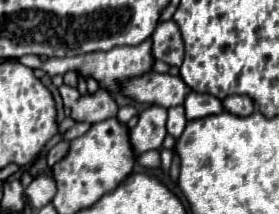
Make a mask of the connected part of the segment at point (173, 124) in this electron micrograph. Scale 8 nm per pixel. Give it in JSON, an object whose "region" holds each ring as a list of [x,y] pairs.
{"region":[[[177,105],[177,107],[171,107],[169,109],[169,119],[167,119],[167,133],[173,135],[175,139],[181,137],[183,129],[187,125],[187,119],[185,119],[185,109],[183,105]]]}

